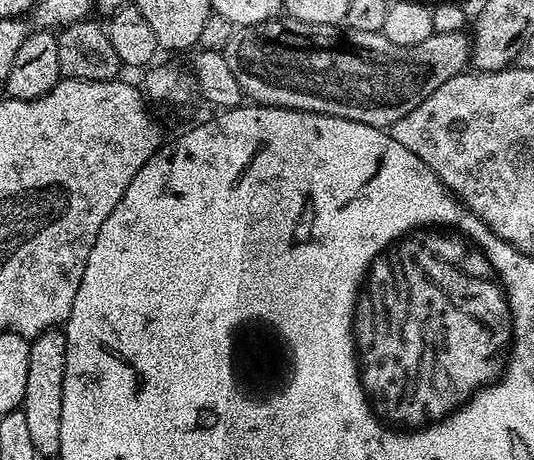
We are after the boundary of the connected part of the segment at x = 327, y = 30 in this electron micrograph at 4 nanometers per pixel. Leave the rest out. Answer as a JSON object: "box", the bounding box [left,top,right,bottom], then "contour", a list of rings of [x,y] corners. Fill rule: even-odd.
{"box":[222,16,470,130],"contour":[[[290,16],[239,26],[222,52],[234,79],[238,79],[241,94],[257,105],[301,109],[303,113],[341,117],[383,130],[398,123],[402,115],[410,115],[426,95],[434,95],[446,79],[454,79],[454,75],[465,72],[470,65],[470,41],[463,32],[433,33],[426,43],[418,43],[418,47],[398,47],[398,43],[390,43],[381,32],[354,31],[343,24],[306,23]]]}

